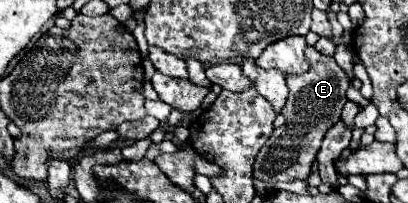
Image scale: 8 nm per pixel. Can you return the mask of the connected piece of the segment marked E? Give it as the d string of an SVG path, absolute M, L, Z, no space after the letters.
M314 46L306 48L306 58L312 62L312 70L302 76L288 78L288 102L282 110L286 124L274 132L268 144L258 152L254 162L254 178L264 182L294 182L294 180L308 180L320 144L328 128L340 122L342 106L346 104L346 90L348 78L344 70L336 64L334 58L322 56L314 50Z

